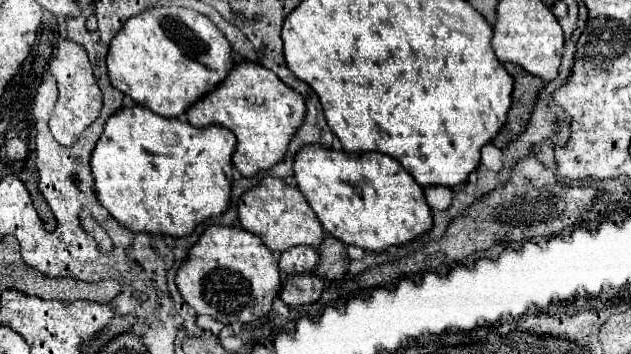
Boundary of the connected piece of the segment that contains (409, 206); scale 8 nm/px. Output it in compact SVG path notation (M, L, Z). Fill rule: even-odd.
M302 148L302 152L298 152L294 158L294 178L324 230L344 244L358 246L366 252L382 252L432 230L432 208L428 206L420 184L408 170L386 154L348 154L330 148Z

